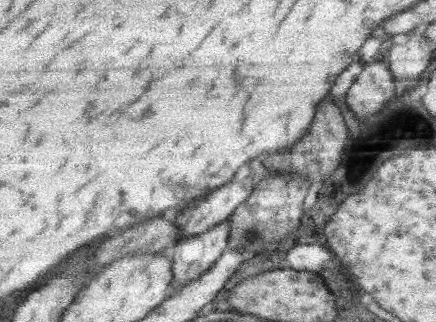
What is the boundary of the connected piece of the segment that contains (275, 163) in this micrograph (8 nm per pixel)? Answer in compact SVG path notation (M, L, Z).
M319 102L315 108L313 122L309 125L306 133L285 153L267 155L262 158L263 164L268 170L294 171L299 176L304 176L311 180L323 182L337 168L337 161L341 157L341 152L348 132L339 110L329 102Z

